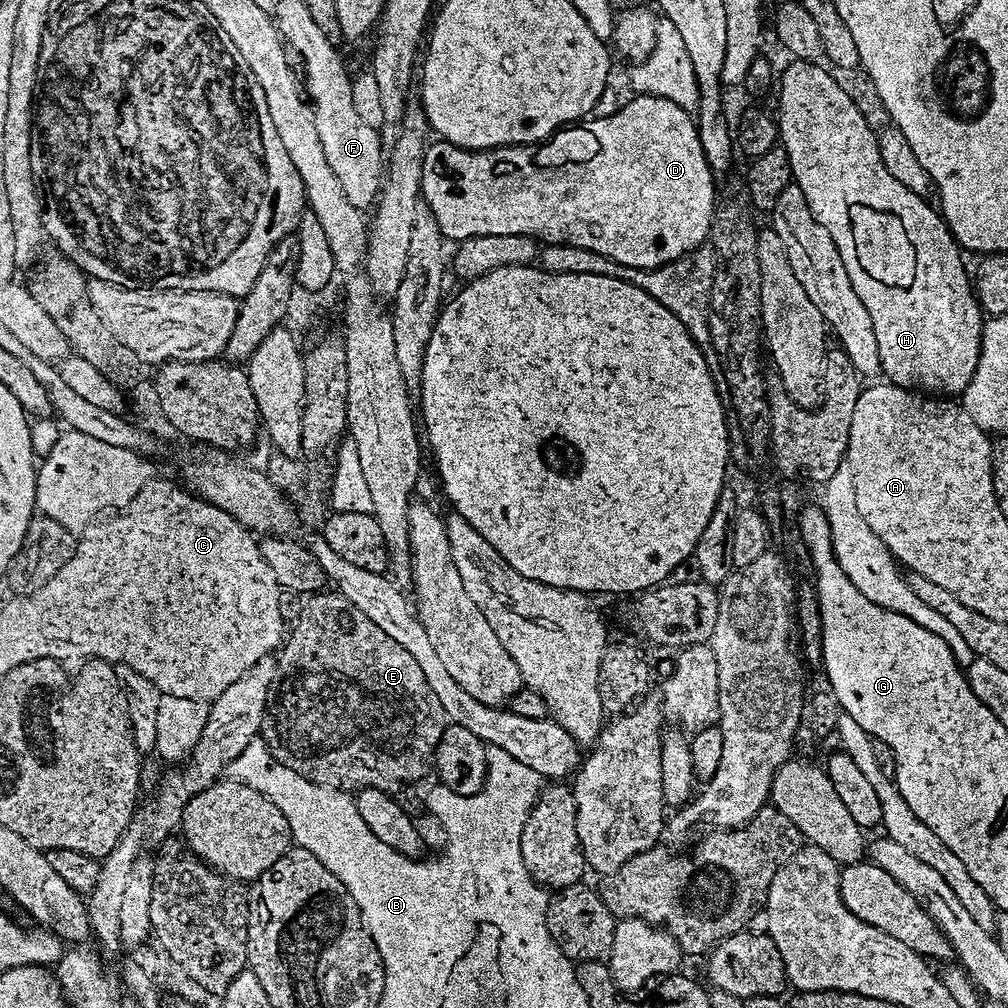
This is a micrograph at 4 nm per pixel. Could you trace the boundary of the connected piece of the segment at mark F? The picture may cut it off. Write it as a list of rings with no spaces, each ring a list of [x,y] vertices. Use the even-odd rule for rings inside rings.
[[[313,71],[312,100],[314,105],[314,119],[318,138],[322,142],[322,154],[326,154],[326,162],[330,162],[330,170],[342,182],[342,190],[346,198],[358,209],[364,210],[377,199],[378,191],[382,186],[382,149],[379,133],[373,125],[362,122],[356,111],[352,109],[351,83],[341,84],[331,81],[327,72]]]

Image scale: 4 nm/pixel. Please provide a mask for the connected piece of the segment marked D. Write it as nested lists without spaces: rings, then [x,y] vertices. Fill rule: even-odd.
[[[636,94],[629,104],[624,104],[609,120],[585,119],[579,126],[565,126],[552,133],[547,140],[532,146],[505,146],[504,156],[496,156],[500,160],[500,188],[504,188],[504,208],[512,204],[512,212],[492,212],[492,216],[476,216],[476,232],[484,235],[528,235],[537,241],[549,244],[563,244],[570,248],[581,248],[599,256],[605,256],[624,268],[651,270],[661,268],[673,260],[687,257],[709,239],[712,216],[718,207],[716,200],[716,184],[711,166],[702,150],[700,130],[695,119],[690,117],[689,109],[676,105],[664,97]]]

